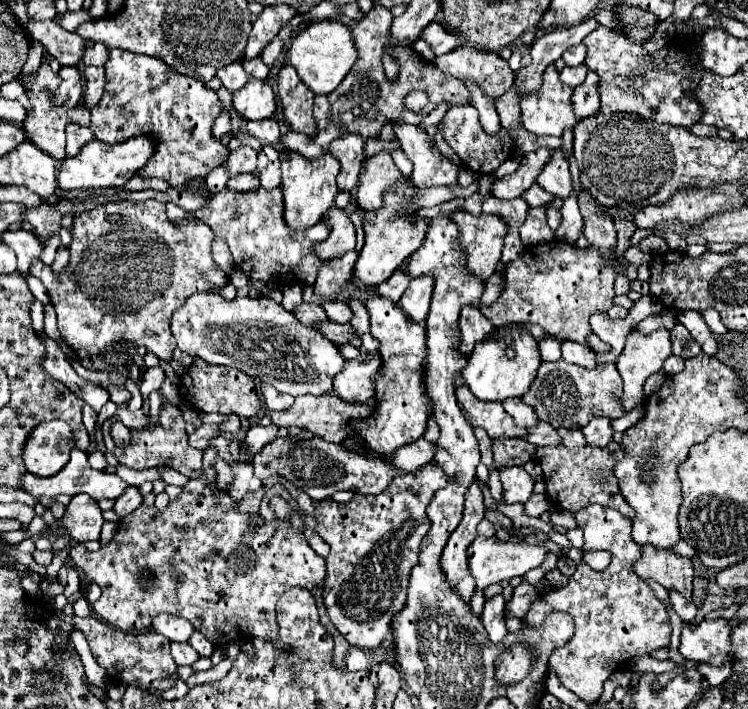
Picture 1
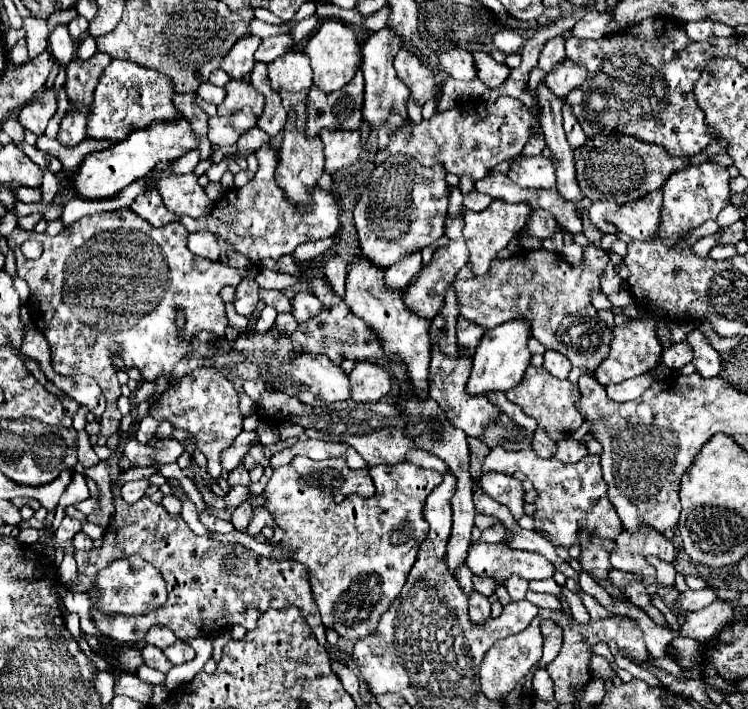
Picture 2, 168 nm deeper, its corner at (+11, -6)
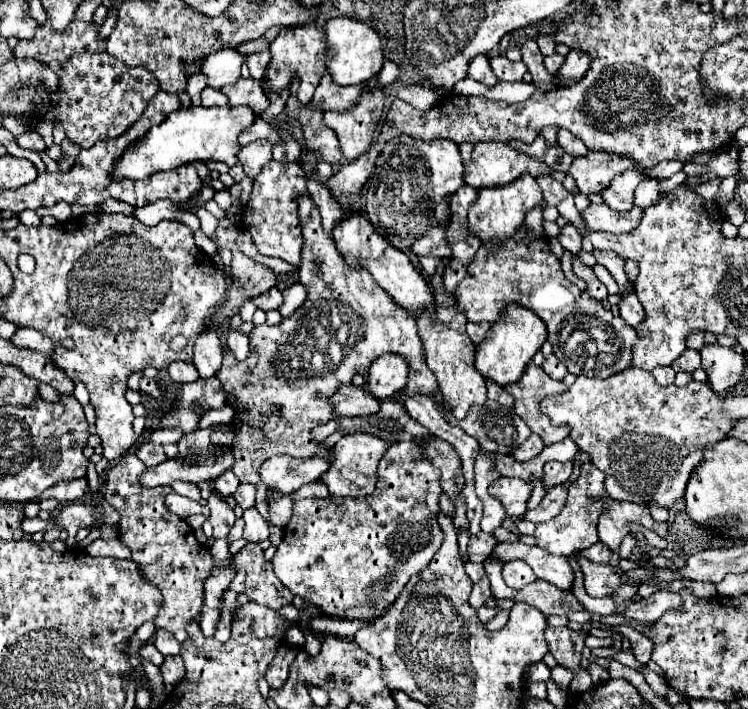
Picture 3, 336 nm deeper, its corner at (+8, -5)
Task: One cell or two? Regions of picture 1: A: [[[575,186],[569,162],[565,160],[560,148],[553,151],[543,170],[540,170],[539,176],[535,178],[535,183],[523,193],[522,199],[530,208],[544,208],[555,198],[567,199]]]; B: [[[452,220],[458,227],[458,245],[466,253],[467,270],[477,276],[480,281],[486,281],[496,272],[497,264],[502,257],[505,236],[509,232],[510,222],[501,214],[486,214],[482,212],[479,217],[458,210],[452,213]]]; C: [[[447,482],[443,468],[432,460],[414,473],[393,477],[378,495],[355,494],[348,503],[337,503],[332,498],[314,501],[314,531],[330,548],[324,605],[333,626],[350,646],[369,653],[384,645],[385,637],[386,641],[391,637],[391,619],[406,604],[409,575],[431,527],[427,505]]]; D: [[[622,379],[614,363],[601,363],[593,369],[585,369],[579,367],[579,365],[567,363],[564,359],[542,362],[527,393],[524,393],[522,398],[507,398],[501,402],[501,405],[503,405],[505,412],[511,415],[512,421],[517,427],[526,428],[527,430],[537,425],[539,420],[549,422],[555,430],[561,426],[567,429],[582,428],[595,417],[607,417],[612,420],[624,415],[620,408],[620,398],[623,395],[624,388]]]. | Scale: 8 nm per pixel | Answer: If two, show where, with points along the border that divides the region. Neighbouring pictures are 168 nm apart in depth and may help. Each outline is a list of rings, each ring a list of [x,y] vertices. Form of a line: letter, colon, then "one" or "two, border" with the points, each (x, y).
A: two, border (535, 183), (546, 190), (556, 197)
B: one
C: one
D: two, border (522, 398), (534, 410), (539, 419)

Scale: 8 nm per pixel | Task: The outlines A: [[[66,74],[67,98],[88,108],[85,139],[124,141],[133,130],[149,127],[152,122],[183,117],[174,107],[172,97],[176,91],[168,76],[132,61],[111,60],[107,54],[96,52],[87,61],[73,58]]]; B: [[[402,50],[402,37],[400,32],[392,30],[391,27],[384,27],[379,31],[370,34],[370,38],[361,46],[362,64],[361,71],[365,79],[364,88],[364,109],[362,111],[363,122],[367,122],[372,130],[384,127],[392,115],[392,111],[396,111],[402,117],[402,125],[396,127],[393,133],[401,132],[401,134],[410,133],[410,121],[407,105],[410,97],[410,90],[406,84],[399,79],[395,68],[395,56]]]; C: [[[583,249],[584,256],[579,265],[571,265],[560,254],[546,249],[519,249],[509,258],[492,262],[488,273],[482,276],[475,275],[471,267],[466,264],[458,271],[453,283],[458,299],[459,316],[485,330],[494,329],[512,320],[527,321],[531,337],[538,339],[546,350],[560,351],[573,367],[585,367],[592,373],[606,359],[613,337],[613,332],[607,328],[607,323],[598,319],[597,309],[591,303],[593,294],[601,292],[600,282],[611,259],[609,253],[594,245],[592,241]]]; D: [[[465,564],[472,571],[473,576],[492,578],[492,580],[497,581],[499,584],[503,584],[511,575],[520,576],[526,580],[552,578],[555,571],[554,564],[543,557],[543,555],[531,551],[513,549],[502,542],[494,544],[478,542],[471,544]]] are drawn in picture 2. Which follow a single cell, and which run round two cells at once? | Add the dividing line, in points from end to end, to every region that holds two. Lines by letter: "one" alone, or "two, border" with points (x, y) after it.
A: two, border (111, 60), (101, 71), (97, 79), (92, 93), (92, 102), (88, 109)
B: one
C: one
D: one

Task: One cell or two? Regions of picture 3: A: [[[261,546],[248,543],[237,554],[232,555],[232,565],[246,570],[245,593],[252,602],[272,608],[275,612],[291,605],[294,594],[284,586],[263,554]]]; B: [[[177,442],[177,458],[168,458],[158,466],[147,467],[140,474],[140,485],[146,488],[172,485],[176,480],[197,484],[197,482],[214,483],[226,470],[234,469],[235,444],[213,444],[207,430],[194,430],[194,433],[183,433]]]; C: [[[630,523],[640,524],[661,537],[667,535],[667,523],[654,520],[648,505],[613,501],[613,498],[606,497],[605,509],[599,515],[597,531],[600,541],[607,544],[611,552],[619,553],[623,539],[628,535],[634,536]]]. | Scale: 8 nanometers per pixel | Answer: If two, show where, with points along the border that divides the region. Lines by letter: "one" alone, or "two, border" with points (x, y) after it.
A: one
B: one
C: one

